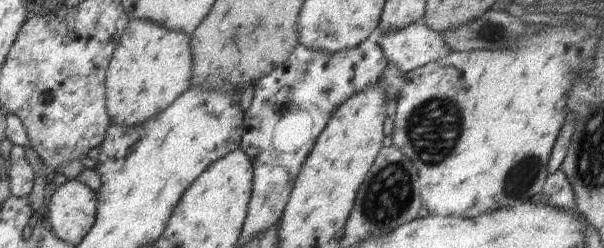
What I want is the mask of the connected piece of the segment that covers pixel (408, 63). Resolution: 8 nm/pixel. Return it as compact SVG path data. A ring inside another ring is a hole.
M419 21L398 31L381 35L377 44L382 48L388 62L404 73L439 62L451 52L440 32Z

